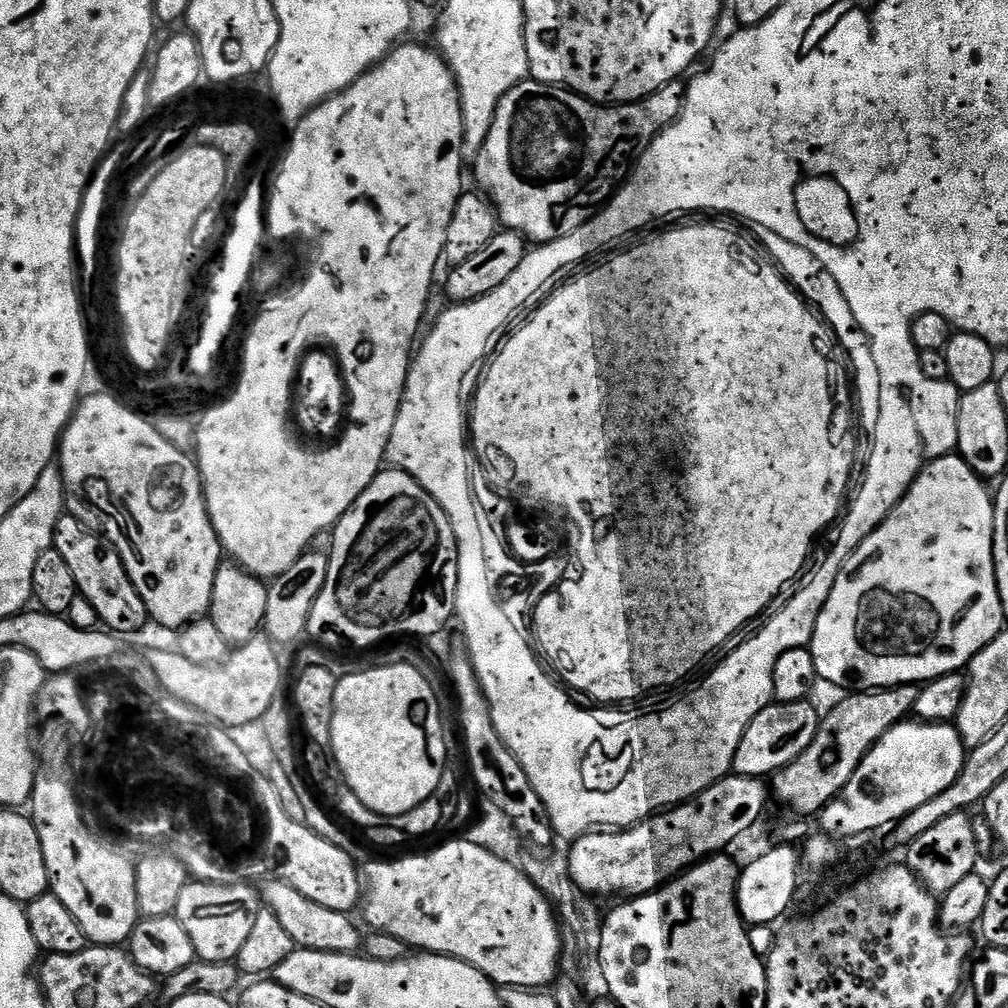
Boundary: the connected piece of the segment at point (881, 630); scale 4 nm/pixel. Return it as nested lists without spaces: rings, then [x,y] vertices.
[[[949,454],[929,460],[924,469],[918,474],[918,478],[910,486],[910,490],[890,510],[890,514],[846,558],[846,562],[840,568],[838,582],[834,582],[834,590],[830,590],[830,598],[826,598],[826,606],[822,606],[822,614],[818,614],[818,622],[814,626],[812,635],[812,657],[816,667],[816,675],[821,681],[833,684],[836,688],[848,688],[844,690],[875,690],[877,688],[897,688],[899,684],[923,685],[925,682],[938,678],[942,674],[960,672],[967,669],[973,658],[980,653],[994,638],[998,638],[1000,632],[1005,631],[1006,613],[1002,610],[1002,598],[996,581],[996,559],[994,558],[994,526],[996,525],[996,505],[993,493],[983,479],[976,475],[966,461],[959,454]]]

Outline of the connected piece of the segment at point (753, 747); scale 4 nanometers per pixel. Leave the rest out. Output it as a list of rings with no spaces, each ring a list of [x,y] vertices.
[[[799,700],[796,703],[773,702],[764,707],[750,722],[750,726],[746,728],[746,732],[738,744],[732,763],[732,772],[742,777],[764,778],[780,771],[781,768],[792,762],[798,754],[806,750],[810,742],[816,737],[821,722],[819,710],[817,712],[811,704],[811,701]]]

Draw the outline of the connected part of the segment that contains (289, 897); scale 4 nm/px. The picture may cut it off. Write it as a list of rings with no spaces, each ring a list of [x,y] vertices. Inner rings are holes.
[[[268,878],[263,884],[263,903],[271,908],[274,914],[278,914],[278,922],[282,922],[282,927],[290,933],[290,938],[294,938],[297,948],[347,956],[361,951],[362,932],[356,929],[355,922],[351,920],[353,917],[349,913],[330,910],[326,906],[318,906],[318,902],[310,902],[306,894],[298,894],[298,890],[294,890],[294,886],[284,880]]]

